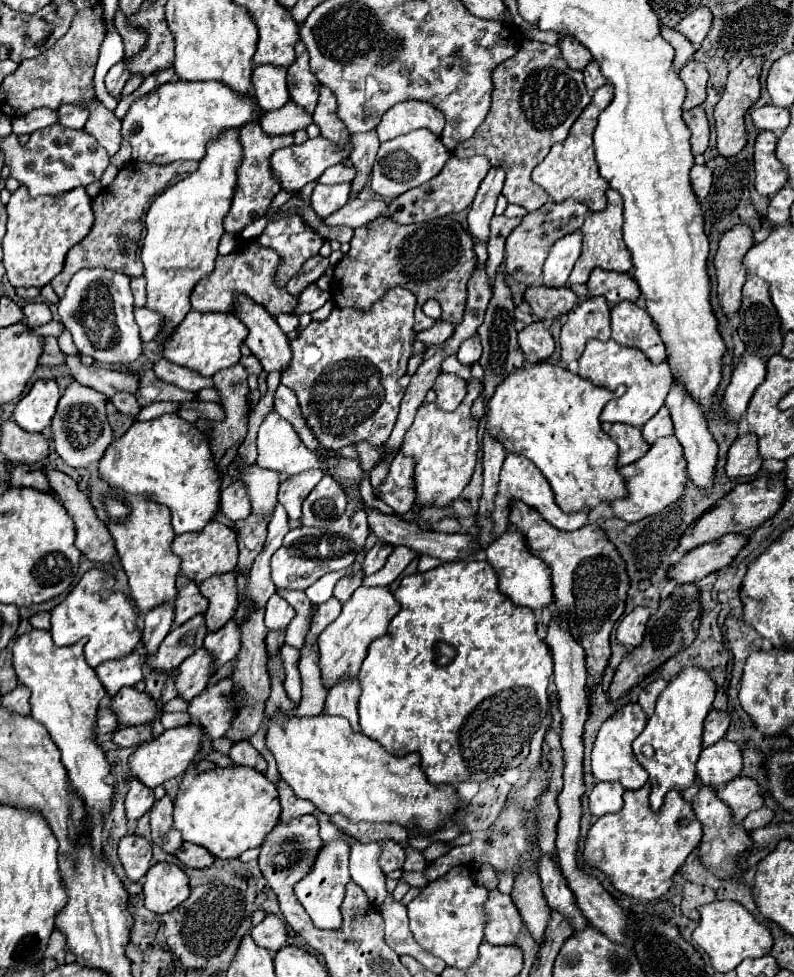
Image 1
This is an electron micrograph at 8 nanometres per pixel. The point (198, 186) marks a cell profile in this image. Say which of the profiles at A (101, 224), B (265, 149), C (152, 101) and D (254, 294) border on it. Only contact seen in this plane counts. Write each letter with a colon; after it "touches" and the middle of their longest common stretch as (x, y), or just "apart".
A: touches (144, 228)
B: touches (235, 181)
C: touches (214, 140)
D: touches (199, 281)

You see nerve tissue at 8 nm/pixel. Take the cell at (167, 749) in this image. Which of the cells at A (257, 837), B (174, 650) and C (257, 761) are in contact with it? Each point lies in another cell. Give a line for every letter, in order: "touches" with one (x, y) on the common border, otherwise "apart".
A: touches (186, 769)
B: apart
C: apart

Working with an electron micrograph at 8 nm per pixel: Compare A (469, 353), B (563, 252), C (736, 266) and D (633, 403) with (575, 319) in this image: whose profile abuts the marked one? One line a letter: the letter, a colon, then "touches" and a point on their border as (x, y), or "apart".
A: apart
B: apart
C: apart
D: touches (590, 339)

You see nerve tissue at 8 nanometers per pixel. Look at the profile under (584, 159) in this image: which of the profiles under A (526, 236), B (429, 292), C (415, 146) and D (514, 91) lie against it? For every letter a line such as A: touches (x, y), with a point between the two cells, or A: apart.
A: touches (573, 199)
B: apart
C: apart
D: touches (551, 148)

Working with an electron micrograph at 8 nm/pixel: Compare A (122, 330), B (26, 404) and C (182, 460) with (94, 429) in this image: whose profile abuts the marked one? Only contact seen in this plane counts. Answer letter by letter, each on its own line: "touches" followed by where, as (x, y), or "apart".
A: apart
B: touches (56, 409)
C: touches (103, 454)

